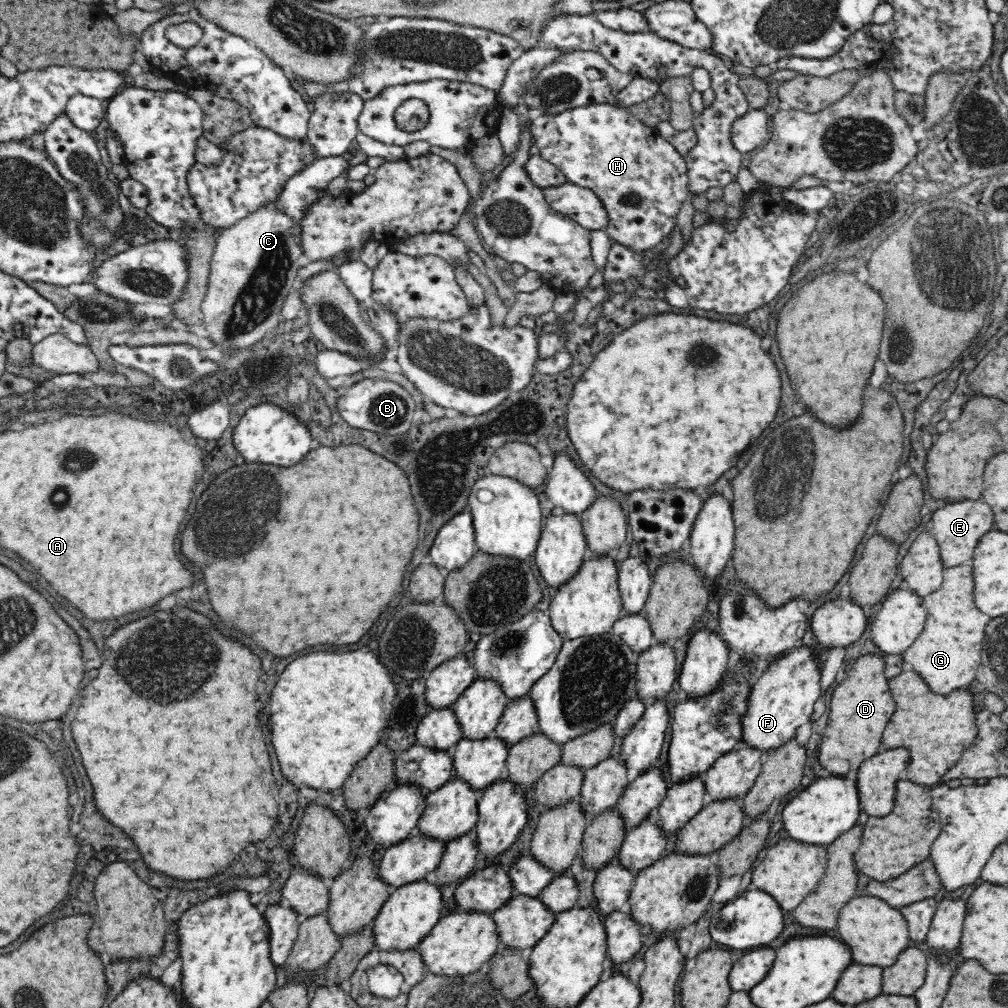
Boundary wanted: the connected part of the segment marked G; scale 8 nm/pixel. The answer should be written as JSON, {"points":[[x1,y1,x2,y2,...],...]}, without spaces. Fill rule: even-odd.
{"points":[[972,564,945,567,939,590,923,598,923,606,928,610,926,628,920,638,914,641,914,646,902,654,904,661,912,664,912,668,936,694,950,694,952,690,970,688,968,684,972,684,976,678,982,650,980,642,990,618,974,606,974,586]]}

